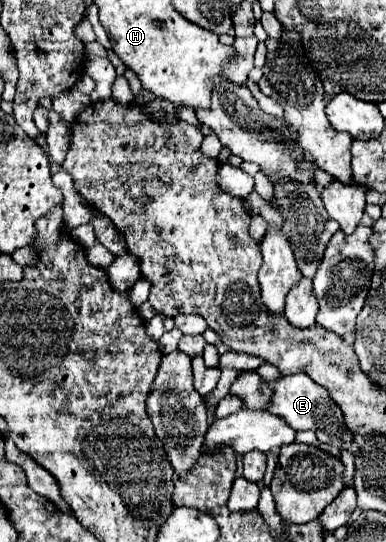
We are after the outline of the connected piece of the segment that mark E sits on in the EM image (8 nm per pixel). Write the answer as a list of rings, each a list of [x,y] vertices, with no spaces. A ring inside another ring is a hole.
[[[305,373],[281,375],[279,379],[267,381],[267,383],[269,383],[269,387],[273,387],[273,399],[269,401],[269,411],[271,413],[281,415],[297,431],[311,429],[311,431],[317,433],[319,441],[343,445],[347,451],[357,455],[357,445],[351,445],[353,435],[345,427],[341,409],[337,407],[337,403],[333,403],[333,399],[329,397],[329,391],[325,391],[325,387],[313,383],[309,379],[309,375],[305,375]]]

